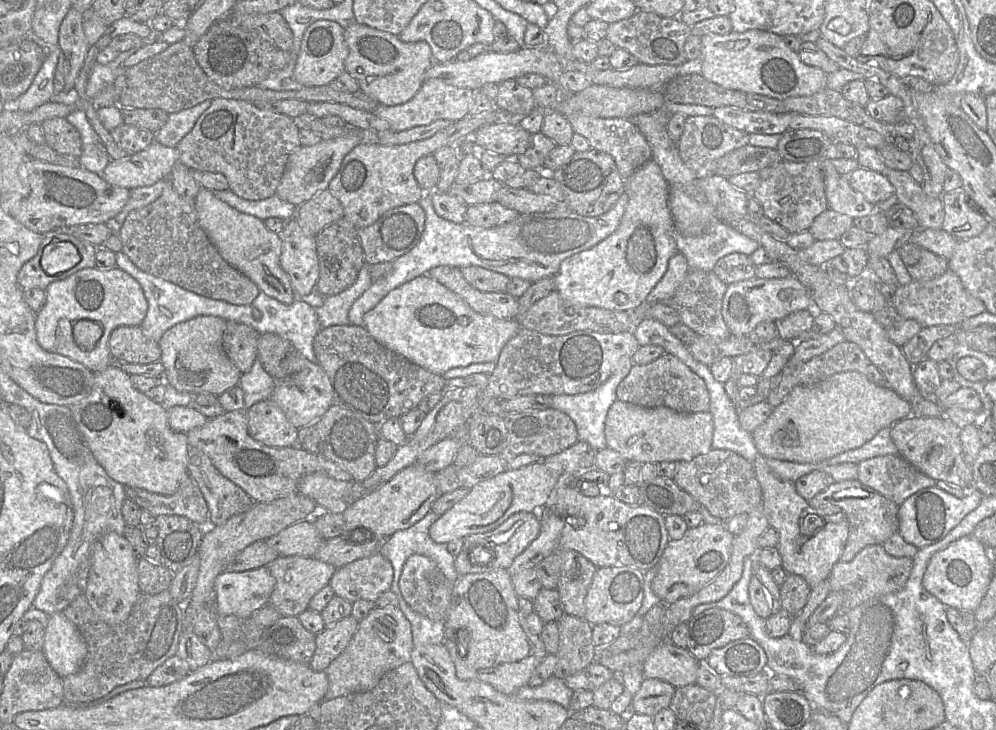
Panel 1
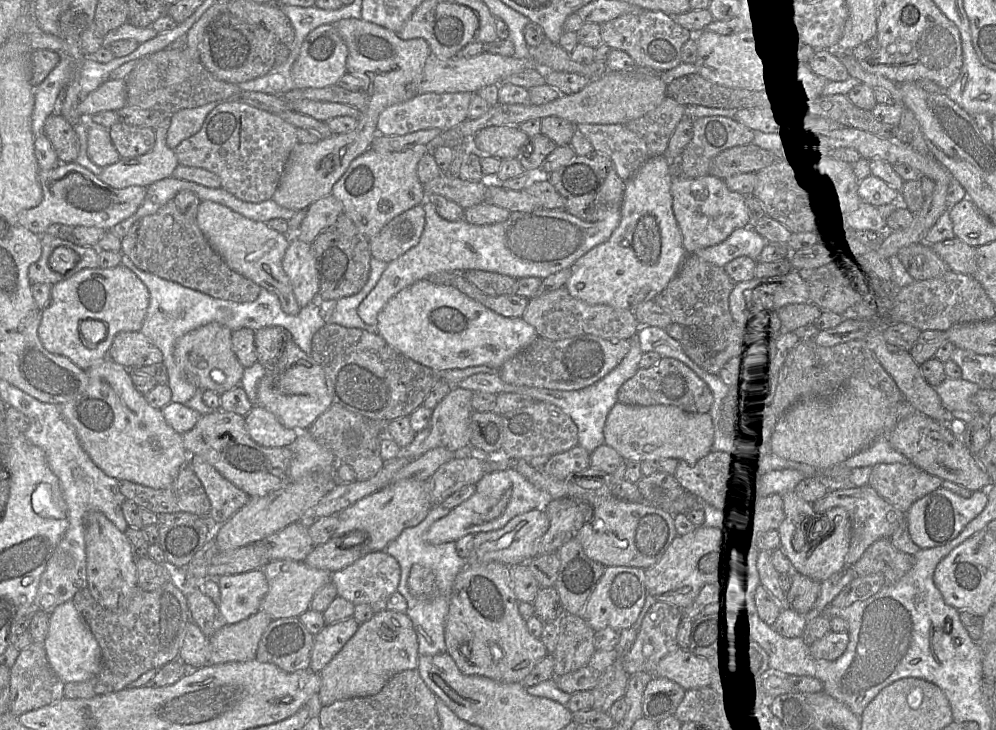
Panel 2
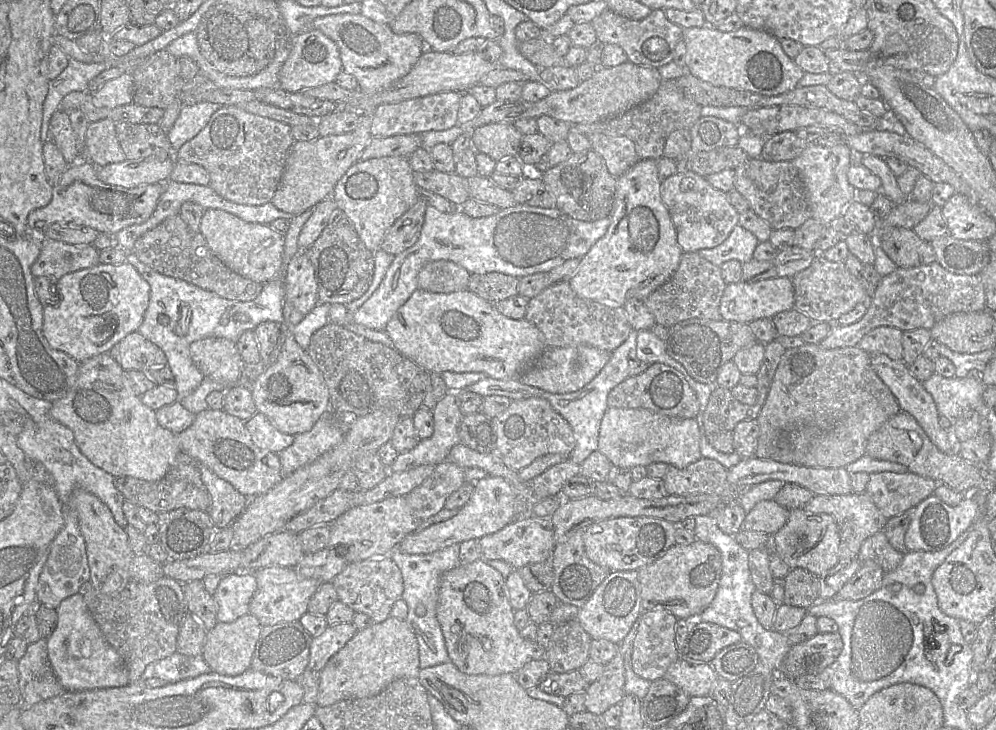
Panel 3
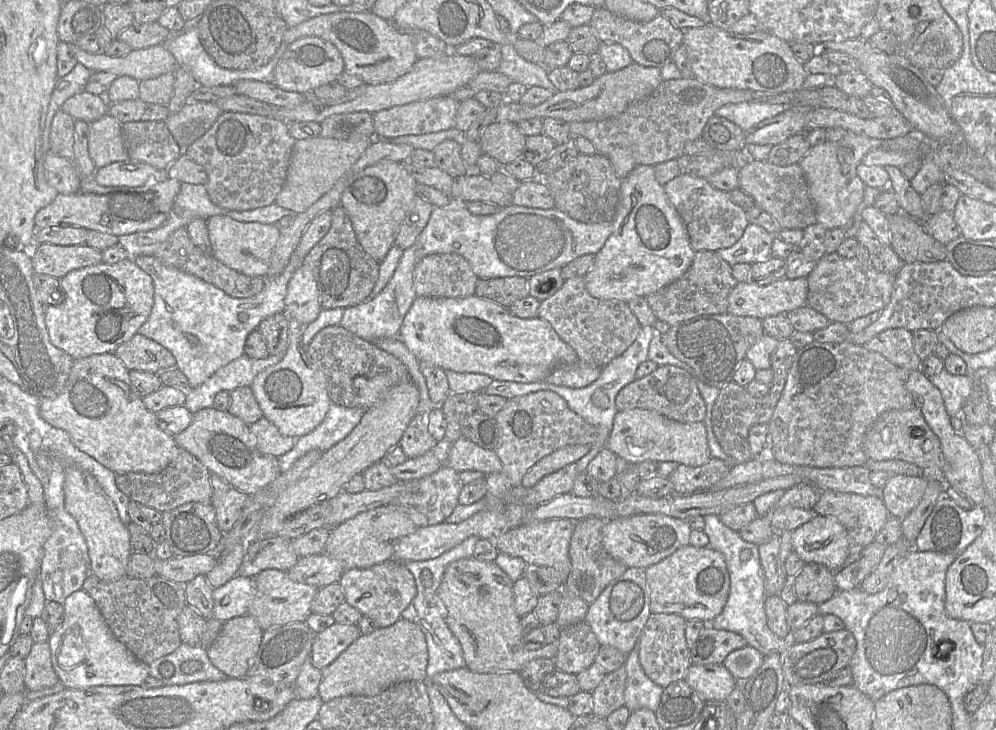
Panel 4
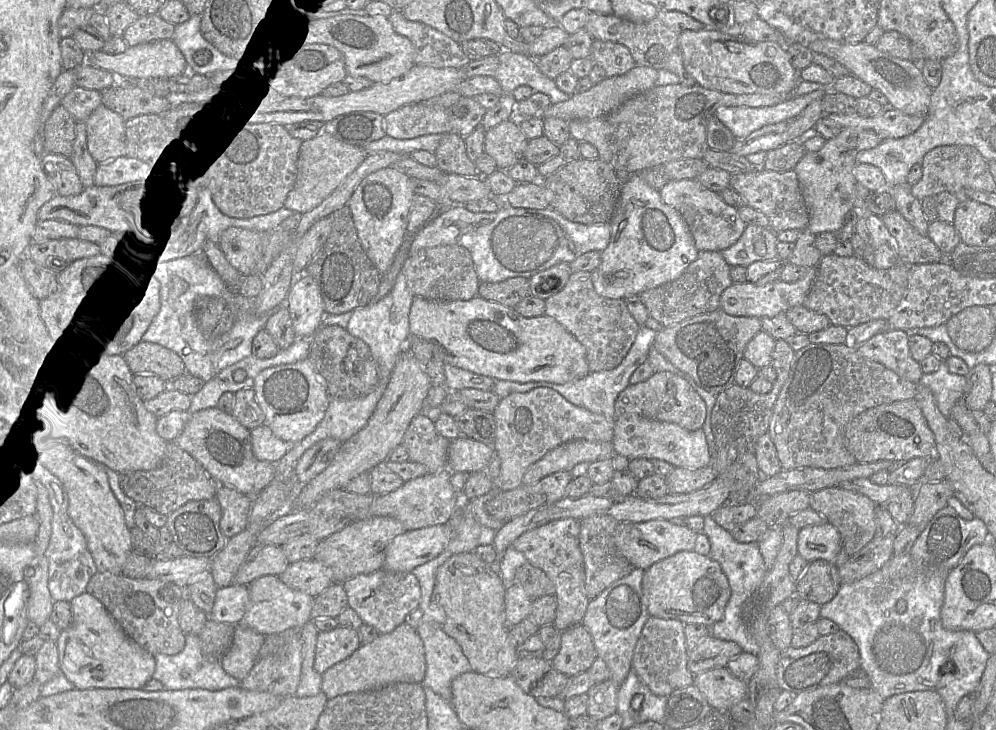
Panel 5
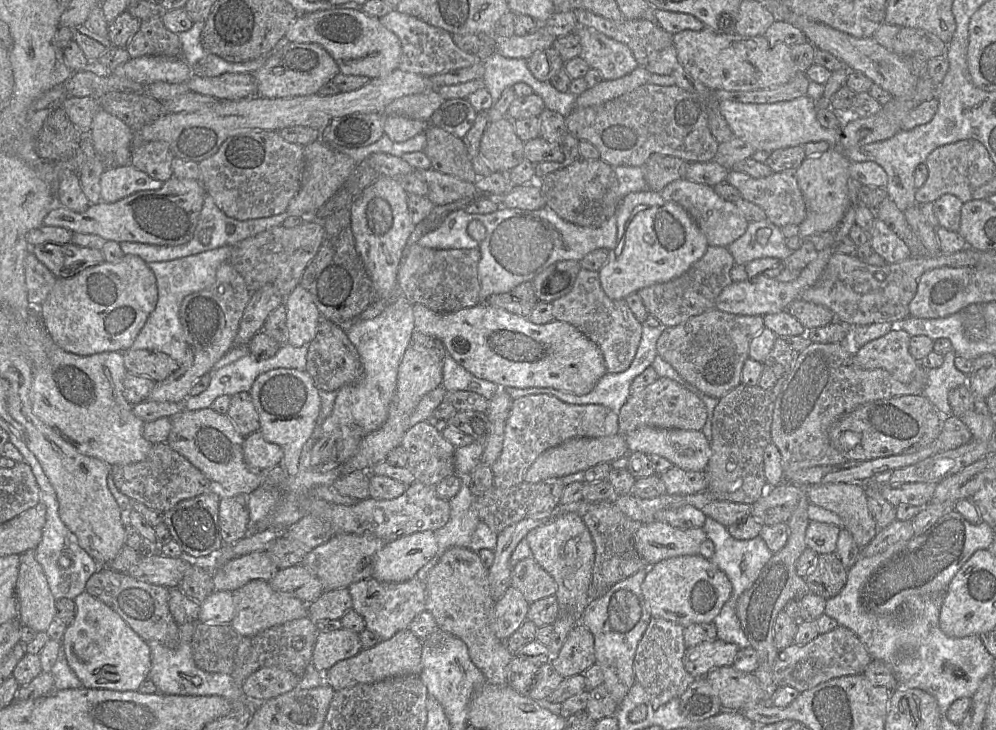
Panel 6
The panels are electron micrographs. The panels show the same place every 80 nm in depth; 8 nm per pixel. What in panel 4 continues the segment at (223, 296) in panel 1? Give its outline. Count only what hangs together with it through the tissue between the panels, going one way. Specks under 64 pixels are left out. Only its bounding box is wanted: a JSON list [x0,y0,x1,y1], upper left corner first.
[153,227,266,298]

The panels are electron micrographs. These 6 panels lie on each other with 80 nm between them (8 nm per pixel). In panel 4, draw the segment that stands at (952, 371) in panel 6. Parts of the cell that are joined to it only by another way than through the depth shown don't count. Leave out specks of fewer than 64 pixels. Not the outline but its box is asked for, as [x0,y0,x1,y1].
[926,370,972,417]

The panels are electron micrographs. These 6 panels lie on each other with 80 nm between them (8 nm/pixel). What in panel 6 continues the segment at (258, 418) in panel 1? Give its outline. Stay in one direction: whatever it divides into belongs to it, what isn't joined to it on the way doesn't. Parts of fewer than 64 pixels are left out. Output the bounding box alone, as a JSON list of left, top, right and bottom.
[242,431,284,472]

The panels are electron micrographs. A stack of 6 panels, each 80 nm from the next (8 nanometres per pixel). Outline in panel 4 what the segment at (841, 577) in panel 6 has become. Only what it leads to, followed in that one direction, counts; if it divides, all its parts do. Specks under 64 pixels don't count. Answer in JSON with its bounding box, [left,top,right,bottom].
[793,563,838,605]

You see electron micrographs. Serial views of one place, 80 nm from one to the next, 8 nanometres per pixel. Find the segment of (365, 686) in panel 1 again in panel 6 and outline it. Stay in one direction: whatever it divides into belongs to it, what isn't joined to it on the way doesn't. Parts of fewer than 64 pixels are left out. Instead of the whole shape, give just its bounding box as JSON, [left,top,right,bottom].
[324,629,423,691]

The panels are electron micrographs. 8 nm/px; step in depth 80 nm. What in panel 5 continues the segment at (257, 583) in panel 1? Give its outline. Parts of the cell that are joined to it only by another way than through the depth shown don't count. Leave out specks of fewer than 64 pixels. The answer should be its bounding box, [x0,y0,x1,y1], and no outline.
[208,583,247,625]

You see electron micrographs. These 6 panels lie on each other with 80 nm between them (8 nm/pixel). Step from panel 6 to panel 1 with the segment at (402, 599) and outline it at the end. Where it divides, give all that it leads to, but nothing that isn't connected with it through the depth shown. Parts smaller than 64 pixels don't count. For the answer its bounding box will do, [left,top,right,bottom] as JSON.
[329,553,393,603]

